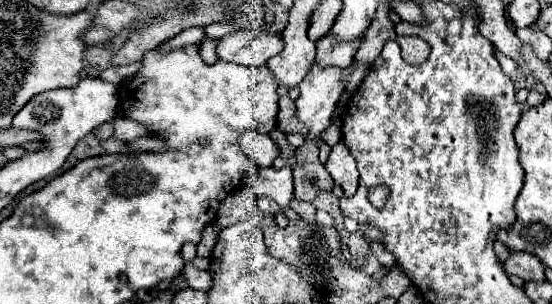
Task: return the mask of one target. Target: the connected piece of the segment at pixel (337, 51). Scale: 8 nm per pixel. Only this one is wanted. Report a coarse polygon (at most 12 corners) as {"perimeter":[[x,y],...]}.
{"perimeter":[[332,34],[316,42],[316,64],[348,68],[360,40],[342,44]]}

